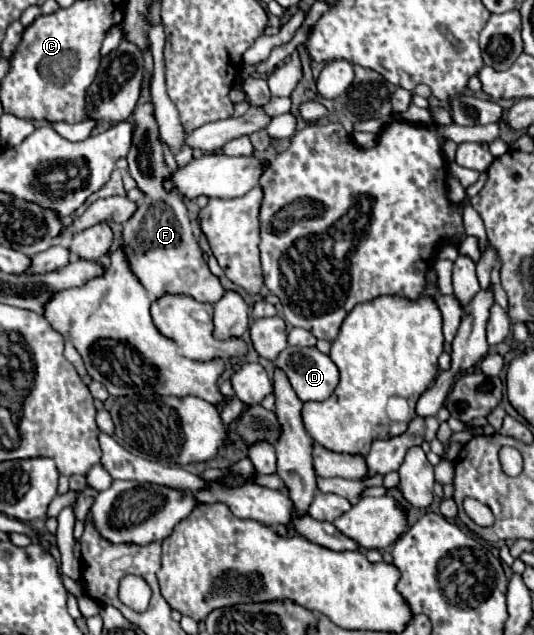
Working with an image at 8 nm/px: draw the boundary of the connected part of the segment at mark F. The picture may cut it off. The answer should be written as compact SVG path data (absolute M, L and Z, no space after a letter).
M144 74L142 94L134 108L134 136L128 152L128 168L130 176L136 180L136 188L144 192L144 198L138 202L136 212L124 224L122 242L126 246L126 256L130 266L142 286L148 290L150 298L156 300L162 294L188 294L198 302L218 302L222 298L220 280L208 270L208 264L202 258L200 246L192 234L190 218L186 204L176 188L166 190L162 180L170 176L170 170L164 162L164 150L160 140L158 122L154 118L154 102L150 96L150 74Z

